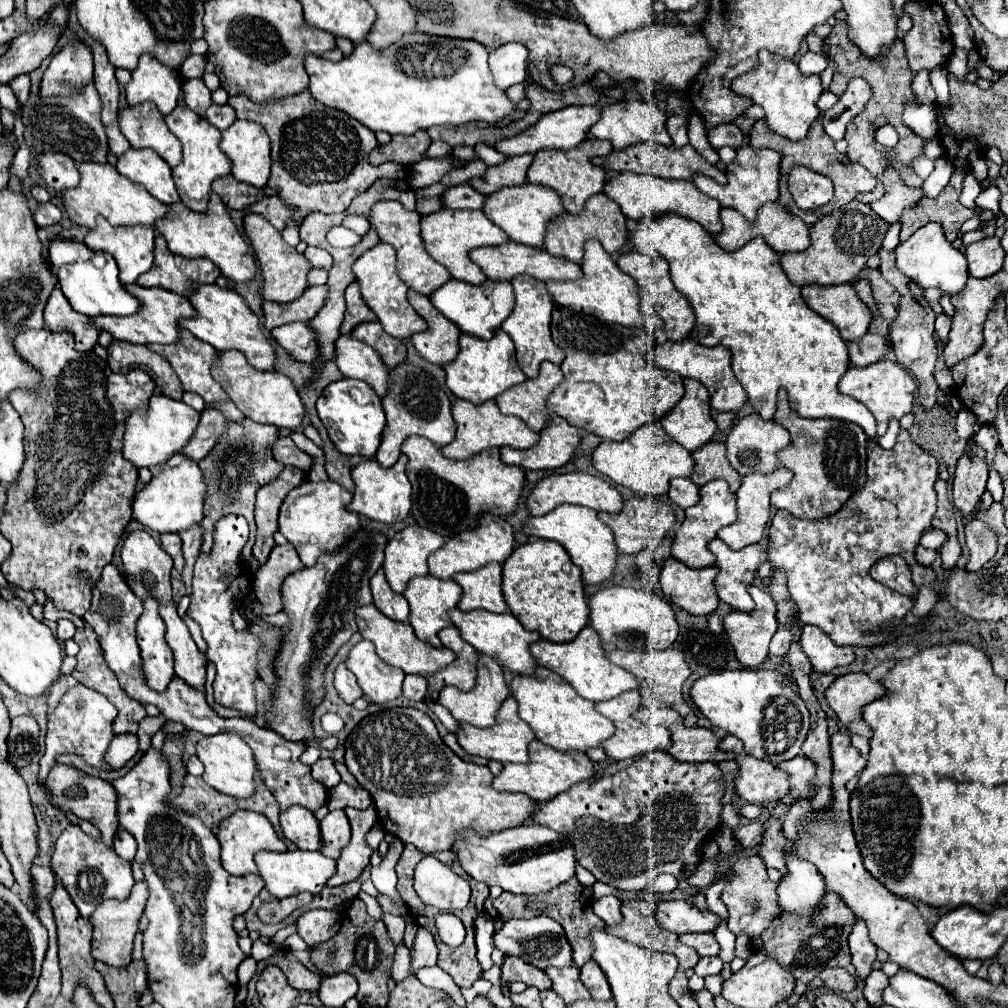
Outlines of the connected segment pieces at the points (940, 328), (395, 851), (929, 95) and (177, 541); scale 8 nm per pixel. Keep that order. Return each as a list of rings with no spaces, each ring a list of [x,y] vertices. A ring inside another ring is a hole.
[[[944,312],[938,315],[935,320],[935,335],[943,344],[947,342],[950,328],[951,317]]]
[[[395,838],[391,844],[389,844],[389,850],[387,854],[383,856],[381,864],[371,868],[371,882],[375,884],[375,888],[381,892],[381,894],[387,894],[391,898],[397,900],[397,904],[403,904],[397,890],[395,890],[395,884],[397,884],[397,876],[395,876],[395,864],[399,860],[399,854],[403,852],[403,842],[399,838]]]
[[[921,70],[913,77],[912,90],[914,97],[920,104],[933,104],[936,102],[936,94],[931,86],[927,70]]]
[[[171,532],[171,534],[161,534],[161,548],[173,558],[175,562],[175,570],[177,572],[183,572],[183,554],[181,554],[181,538],[177,532]]]

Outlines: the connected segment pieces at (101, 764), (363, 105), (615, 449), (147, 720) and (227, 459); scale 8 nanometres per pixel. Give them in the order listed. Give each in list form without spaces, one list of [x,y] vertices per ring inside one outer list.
[[[78,683],[72,688],[69,688],[57,708],[53,710],[53,714],[49,716],[49,730],[47,730],[47,750],[41,758],[41,772],[39,772],[39,782],[43,784],[49,770],[53,768],[55,764],[55,756],[57,754],[79,754],[83,756],[91,766],[97,766],[101,770],[109,770],[103,756],[105,756],[105,750],[111,742],[111,738],[115,736],[113,734],[113,720],[117,716],[117,710],[115,706],[111,706],[111,702],[108,701],[101,693],[91,690],[83,684]]]
[[[411,32],[397,46],[385,50],[375,50],[369,42],[363,42],[341,62],[307,54],[303,66],[317,102],[349,114],[373,132],[415,134],[429,126],[459,126],[473,120],[499,124],[515,114],[515,104],[493,84],[487,68],[487,48],[473,40]]]
[[[651,422],[647,426],[637,428],[623,442],[609,442],[609,440],[605,442],[603,440],[593,450],[593,466],[601,474],[609,476],[615,484],[627,486],[637,494],[659,496],[659,494],[667,494],[671,478],[677,478],[677,476],[689,478],[691,476],[693,460],[691,460],[691,452],[687,452],[683,446],[679,446],[675,440],[671,440],[659,422]]]
[[[163,715],[156,717],[146,716],[139,724],[137,736],[139,740],[139,749],[147,752],[151,746],[151,738],[162,728],[167,719]]]
[[[249,418],[243,422],[229,422],[223,436],[219,438],[219,444],[199,462],[199,468],[203,468],[203,476],[207,480],[207,504],[203,508],[203,546],[201,552],[207,552],[207,532],[215,526],[215,522],[229,514],[241,514],[247,518],[251,526],[249,542],[243,548],[243,562],[251,558],[251,548],[255,544],[255,520],[253,520],[253,506],[255,506],[255,494],[265,484],[273,482],[283,466],[273,458],[271,446],[279,438],[279,428],[257,424]]]

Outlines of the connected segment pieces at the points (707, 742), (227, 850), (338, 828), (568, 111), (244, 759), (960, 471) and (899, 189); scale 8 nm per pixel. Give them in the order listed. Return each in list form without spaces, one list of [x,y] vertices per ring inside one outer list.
[[[663,708],[659,712],[661,726],[671,732],[671,748],[669,754],[681,762],[721,762],[733,760],[733,752],[721,752],[719,740],[707,728],[687,728],[683,726],[683,718],[671,710]]]
[[[239,810],[233,812],[227,820],[223,820],[223,824],[219,824],[219,844],[221,844],[221,864],[223,868],[233,874],[233,876],[243,876],[243,874],[255,874],[257,866],[253,862],[255,852],[259,850],[273,850],[273,852],[285,852],[285,842],[277,838],[271,822],[257,812],[251,810]]]
[[[333,810],[321,820],[321,836],[323,836],[323,854],[337,860],[341,850],[347,846],[351,838],[351,826],[343,810]]]
[[[567,106],[559,112],[547,112],[533,124],[531,128],[523,130],[519,136],[511,136],[507,140],[499,140],[493,148],[501,152],[503,156],[519,156],[519,154],[535,154],[539,148],[559,148],[559,150],[571,150],[579,142],[585,140],[587,130],[599,120],[599,108],[597,106]]]
[[[221,732],[213,736],[203,736],[197,742],[197,758],[203,762],[205,770],[201,774],[203,782],[207,782],[211,788],[235,796],[235,798],[247,798],[255,792],[255,760],[253,760],[253,750],[247,748],[245,740],[241,740],[237,734],[231,732]]]
[[[963,454],[957,460],[953,474],[953,502],[963,516],[971,516],[977,510],[979,498],[987,484],[987,464],[979,456]]]
[[[885,168],[881,180],[885,186],[885,194],[883,194],[881,202],[871,202],[869,206],[885,222],[889,222],[889,224],[899,222],[901,214],[923,198],[923,190],[905,186],[893,168]]]

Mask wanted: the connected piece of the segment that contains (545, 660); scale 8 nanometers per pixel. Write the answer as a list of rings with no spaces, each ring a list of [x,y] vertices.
[[[585,626],[577,634],[577,638],[567,642],[567,644],[555,644],[555,642],[549,642],[549,640],[537,640],[537,642],[531,644],[529,650],[531,650],[531,654],[533,654],[533,658],[535,658],[535,662],[539,666],[545,666],[547,670],[551,670],[551,672],[559,674],[561,678],[565,678],[581,698],[591,700],[591,702],[611,700],[611,698],[619,696],[621,692],[633,690],[639,684],[633,674],[629,674],[627,670],[611,664],[605,658],[599,636],[591,626]]]

